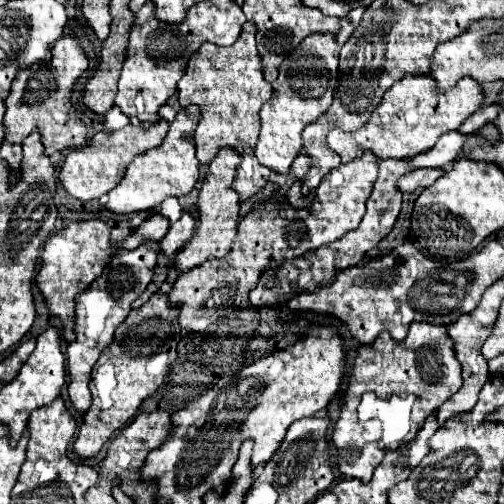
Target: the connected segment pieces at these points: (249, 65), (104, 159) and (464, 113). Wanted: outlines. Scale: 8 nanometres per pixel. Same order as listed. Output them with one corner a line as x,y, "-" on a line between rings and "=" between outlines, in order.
246,21
243,30
245,31
239,35
237,43
229,47
205,43
205,47
201,47
201,51
189,59
185,75
177,83
181,107
193,103
201,107
201,123
195,137
197,159
201,165
209,165
215,153
223,147
235,149
241,155
243,145
254,149
261,128
261,105
271,99
271,85
263,79
263,65
253,35
257,32
257,27
253,22
=
159,121
155,125
127,125
119,131
113,133
103,133
99,131
85,147
81,149
73,149
67,153
65,163
61,165
59,171
59,179
65,187
65,191
79,199
79,201
91,201
91,199
99,199
101,195
109,193
125,175
127,165
141,153
145,153
147,149
159,147
163,143
163,137
167,135
169,125
165,121
=
417,75
417,77
405,77
401,81
397,81
385,95
381,105
373,111
371,119
363,125
363,129
359,133
355,133
357,137
357,147
363,151
371,151
375,157
379,159
405,159
405,157
413,157
419,155
423,151
429,151
437,139
447,133
447,131
455,131
471,113
475,113
483,103
483,93
477,81
473,79
461,79
453,89
445,91
445,93
437,93
433,89
433,79
429,79
427,75

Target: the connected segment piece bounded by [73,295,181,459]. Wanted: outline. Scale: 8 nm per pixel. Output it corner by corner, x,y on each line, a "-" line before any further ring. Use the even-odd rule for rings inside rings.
153,295
145,305
141,305
139,309
133,309
129,313
129,319
125,319
125,323
121,323
117,327
113,343
101,353
99,361
95,363
93,375
91,375
91,389
93,389
99,405
91,407
83,415
83,425
79,427
79,435
77,435
75,443
73,443
73,451
79,457
85,457
85,459
95,457
101,451
103,443
109,441
117,431
121,431
127,425
127,421
133,419
133,415
137,413
141,403
159,389
159,385
163,383
163,379
165,379
165,375
169,371
169,365
177,357
175,347
181,341
181,327
177,323
177,317
179,317
179,309
171,307
169,299
165,295

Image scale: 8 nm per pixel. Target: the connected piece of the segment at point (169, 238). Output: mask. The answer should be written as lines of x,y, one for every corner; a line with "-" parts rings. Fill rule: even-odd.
185,213
179,221
175,221
169,227
169,233
165,235
165,239
161,239
159,247
161,247
163,257
173,259
173,255
191,239
193,231
195,231
195,219
189,213

